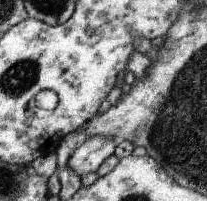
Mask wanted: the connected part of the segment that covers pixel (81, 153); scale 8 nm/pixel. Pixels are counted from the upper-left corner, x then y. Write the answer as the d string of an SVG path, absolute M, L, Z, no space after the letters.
M96 135L88 138L74 151L67 165L80 178L86 173L95 173L98 167L115 153L117 144L118 141L114 141L112 137Z

